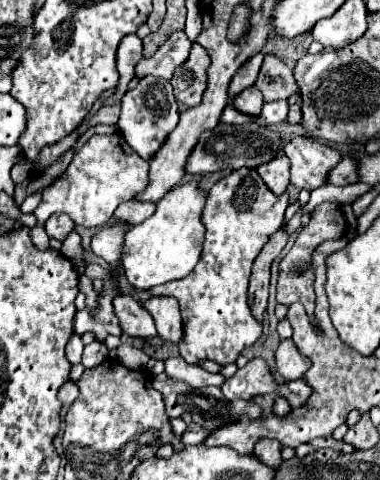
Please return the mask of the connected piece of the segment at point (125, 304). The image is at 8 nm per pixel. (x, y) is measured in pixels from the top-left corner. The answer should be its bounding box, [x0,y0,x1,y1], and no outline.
[114,295,156,337]

